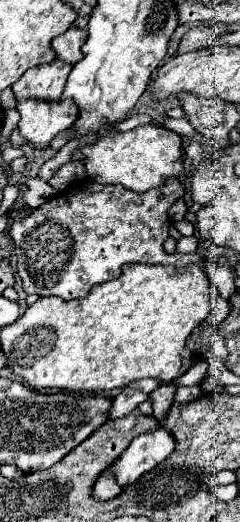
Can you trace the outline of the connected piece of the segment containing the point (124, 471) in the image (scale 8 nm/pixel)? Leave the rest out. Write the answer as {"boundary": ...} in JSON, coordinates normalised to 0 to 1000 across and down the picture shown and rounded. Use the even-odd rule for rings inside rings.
{"boundary":[[[683,818],[575,833],[442,902],[508,937],[525,937],[567,925],[608,902],[675,887],[675,879],[692,879],[725,864],[725,852],[725,837]]]}

